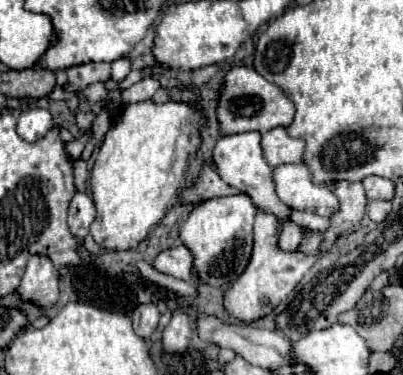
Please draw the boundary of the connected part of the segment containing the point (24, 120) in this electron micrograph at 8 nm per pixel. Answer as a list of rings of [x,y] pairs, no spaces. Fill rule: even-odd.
[[[27,108],[17,118],[17,132],[23,140],[35,142],[53,126],[51,112],[45,108]]]

